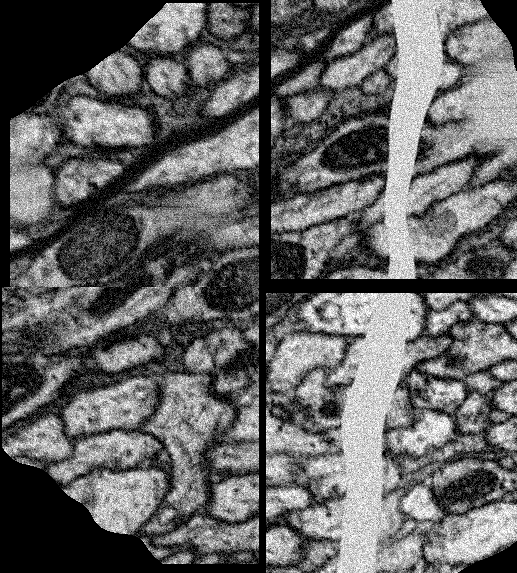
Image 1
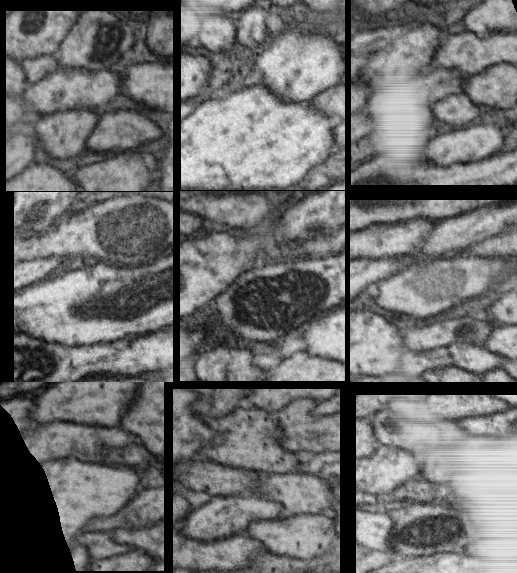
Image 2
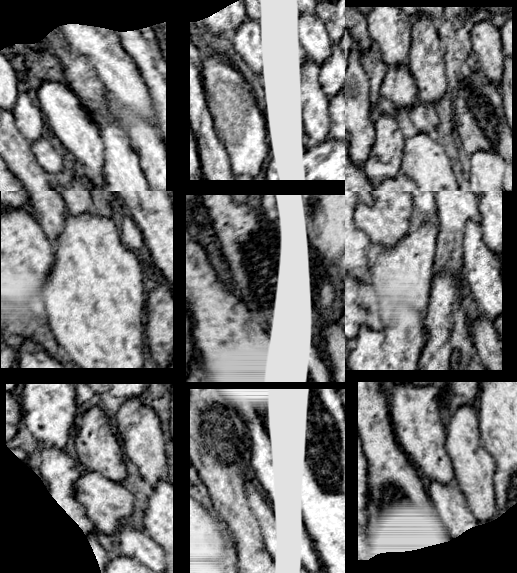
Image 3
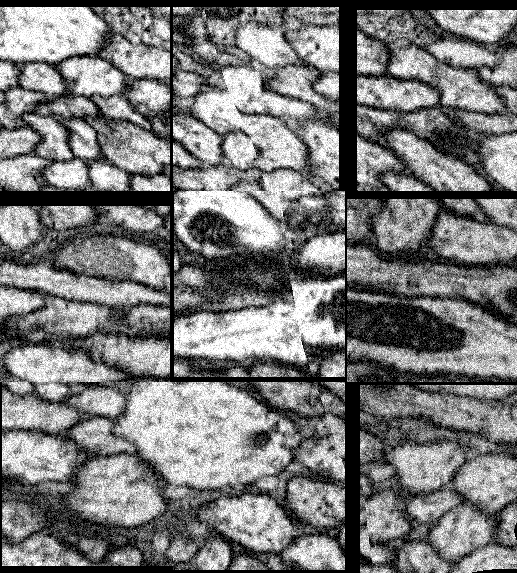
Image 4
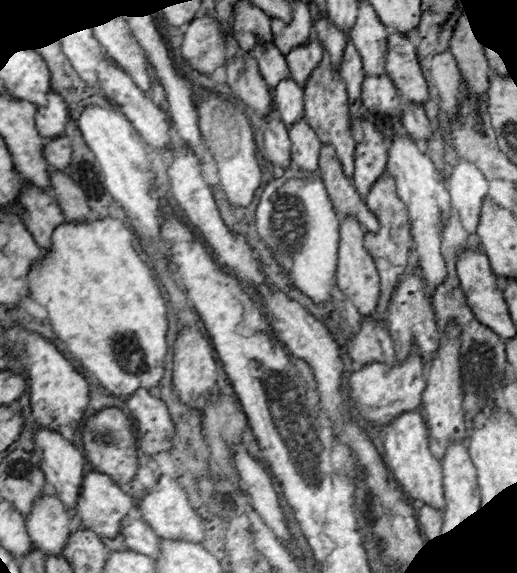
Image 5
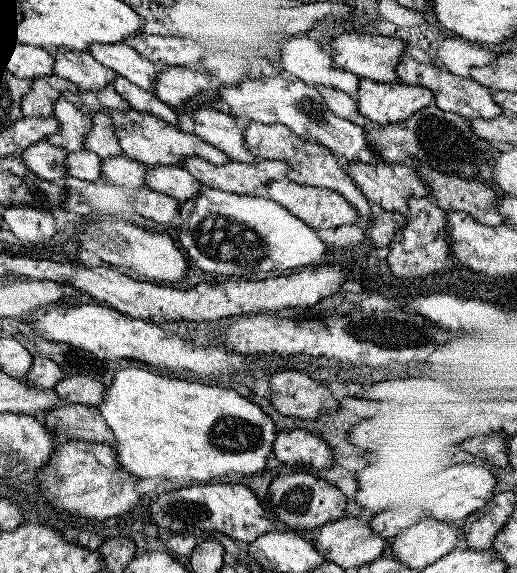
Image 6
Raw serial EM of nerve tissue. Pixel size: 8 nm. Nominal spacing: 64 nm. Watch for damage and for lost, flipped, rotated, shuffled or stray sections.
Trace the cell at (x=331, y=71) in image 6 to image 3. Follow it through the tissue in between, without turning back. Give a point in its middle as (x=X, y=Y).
(x=487, y=170)

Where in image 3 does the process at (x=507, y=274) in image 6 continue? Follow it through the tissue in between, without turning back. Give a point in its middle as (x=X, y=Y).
(x=416, y=416)

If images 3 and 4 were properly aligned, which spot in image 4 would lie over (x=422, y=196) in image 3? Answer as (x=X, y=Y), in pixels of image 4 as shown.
(x=263, y=104)

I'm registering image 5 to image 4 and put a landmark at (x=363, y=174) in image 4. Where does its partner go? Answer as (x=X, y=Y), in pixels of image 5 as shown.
(x=403, y=310)

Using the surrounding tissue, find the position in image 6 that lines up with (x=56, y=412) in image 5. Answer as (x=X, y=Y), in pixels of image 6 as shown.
(x=254, y=524)

